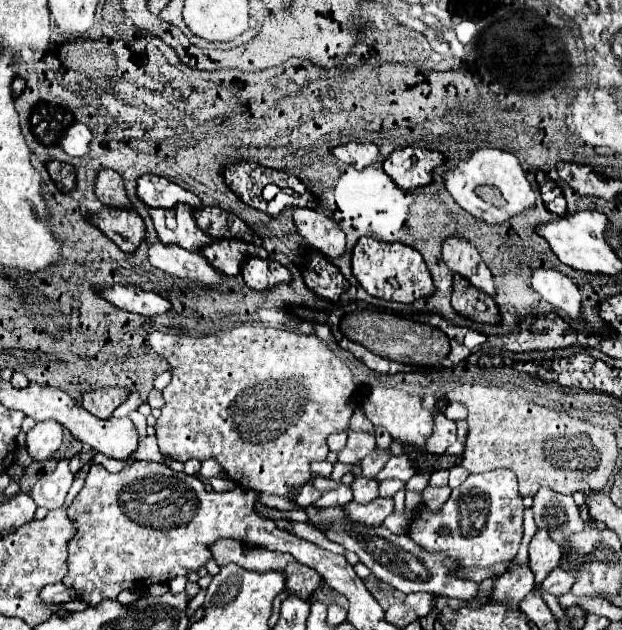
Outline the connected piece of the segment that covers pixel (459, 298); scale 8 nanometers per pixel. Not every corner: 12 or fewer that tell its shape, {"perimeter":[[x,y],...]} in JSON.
{"perimeter":[[454,276],[452,308],[476,322],[500,320],[494,298]]}

